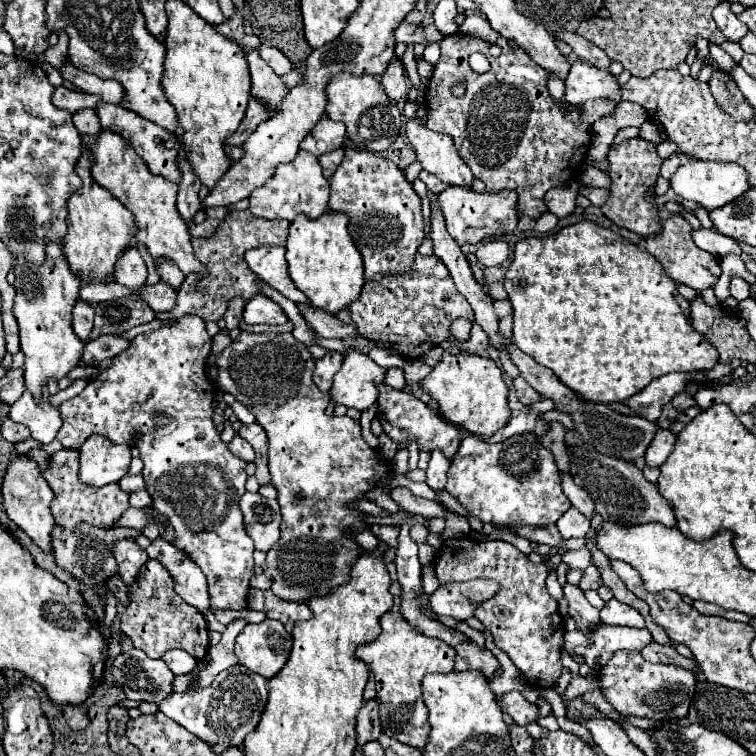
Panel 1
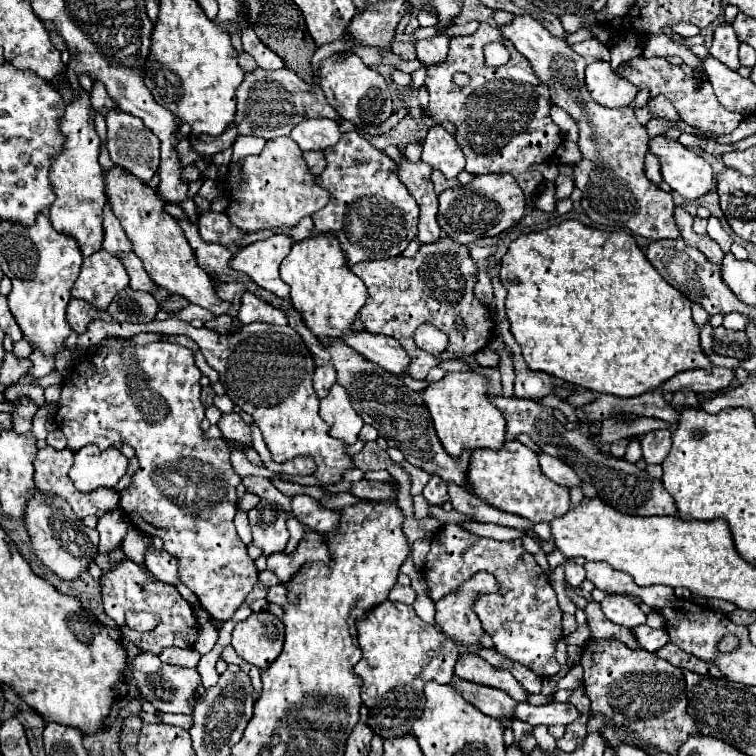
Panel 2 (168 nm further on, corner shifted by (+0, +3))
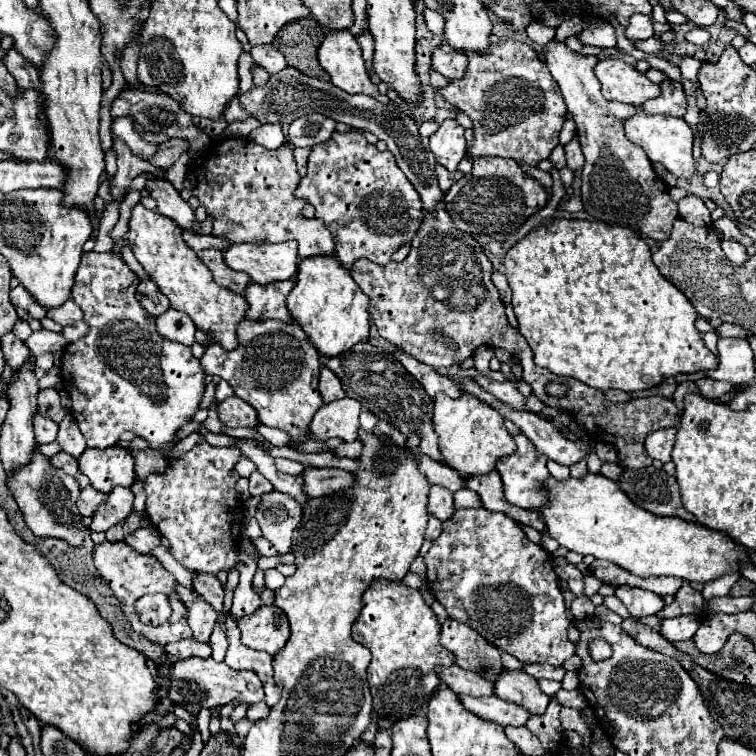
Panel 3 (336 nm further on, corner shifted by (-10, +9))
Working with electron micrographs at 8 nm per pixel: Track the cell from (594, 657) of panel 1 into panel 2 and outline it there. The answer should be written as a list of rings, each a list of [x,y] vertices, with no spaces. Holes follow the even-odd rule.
[[[640,625],[640,627],[632,627],[630,629],[634,639],[640,643],[642,649],[646,651],[656,651],[660,647],[664,647],[664,643],[668,643],[668,633],[664,629],[652,629],[648,625]]]

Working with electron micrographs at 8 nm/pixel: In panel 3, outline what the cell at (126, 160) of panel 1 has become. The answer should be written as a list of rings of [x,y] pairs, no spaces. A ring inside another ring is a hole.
[[[138,203],[132,211],[128,239],[134,257],[150,275],[150,279],[160,287],[160,291],[170,299],[170,307],[186,313],[198,329],[210,333],[212,341],[220,343],[226,351],[236,349],[236,325],[244,319],[248,303],[244,295],[238,295],[214,283],[210,269],[202,261],[198,261],[196,253],[182,241],[182,227],[172,219],[148,211],[142,203]]]

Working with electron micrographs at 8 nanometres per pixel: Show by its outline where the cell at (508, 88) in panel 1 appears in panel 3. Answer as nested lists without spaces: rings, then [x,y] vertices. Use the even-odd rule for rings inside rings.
[[[502,39],[496,47],[490,47],[490,55],[470,55],[470,65],[466,71],[466,79],[452,81],[444,89],[440,89],[440,95],[460,111],[464,111],[474,121],[474,143],[468,151],[470,157],[482,157],[482,155],[496,155],[506,159],[524,161],[528,165],[538,165],[542,159],[548,159],[550,151],[558,145],[558,133],[562,129],[562,123],[566,121],[566,103],[562,99],[562,93],[556,89],[558,83],[550,75],[548,67],[534,49],[530,49],[526,43]]]

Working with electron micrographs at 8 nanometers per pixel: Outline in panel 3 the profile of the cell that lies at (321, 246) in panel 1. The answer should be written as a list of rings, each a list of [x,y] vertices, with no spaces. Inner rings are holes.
[[[310,257],[300,263],[296,275],[296,287],[288,295],[288,311],[306,333],[308,341],[324,357],[336,357],[360,341],[368,341],[370,315],[368,299],[358,291],[350,271],[334,257]]]

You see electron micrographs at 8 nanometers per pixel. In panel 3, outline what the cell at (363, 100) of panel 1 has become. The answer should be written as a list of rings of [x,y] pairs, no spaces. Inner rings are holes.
[[[330,31],[318,47],[318,63],[330,75],[330,81],[346,93],[366,93],[378,101],[388,101],[370,81],[362,49],[350,31]]]

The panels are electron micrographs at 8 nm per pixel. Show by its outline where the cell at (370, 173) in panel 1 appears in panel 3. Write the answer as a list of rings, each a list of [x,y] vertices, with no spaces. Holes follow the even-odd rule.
[[[360,131],[334,133],[326,143],[312,147],[312,153],[308,157],[308,173],[300,179],[294,197],[306,199],[310,205],[314,205],[316,219],[322,219],[330,233],[336,237],[338,259],[348,269],[356,259],[370,259],[376,265],[386,265],[392,253],[398,247],[408,245],[422,225],[420,195],[394,163],[394,155],[390,155],[390,151],[378,151],[376,145],[370,145]]]

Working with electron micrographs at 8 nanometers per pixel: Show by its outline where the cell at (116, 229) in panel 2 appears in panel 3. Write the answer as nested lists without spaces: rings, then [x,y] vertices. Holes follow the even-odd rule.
[[[114,139],[114,145],[112,145],[114,153],[116,153],[116,161],[118,161],[118,171],[116,171],[116,177],[114,177],[114,183],[112,183],[112,189],[110,189],[110,195],[120,201],[122,193],[130,187],[132,179],[138,177],[140,173],[144,171],[152,171],[150,163],[146,163],[144,159],[138,159],[124,141],[120,139]]]

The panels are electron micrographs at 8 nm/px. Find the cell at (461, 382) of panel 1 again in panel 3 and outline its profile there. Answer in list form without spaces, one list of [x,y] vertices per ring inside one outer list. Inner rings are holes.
[[[462,393],[460,399],[438,395],[434,401],[432,423],[438,435],[442,463],[454,469],[462,479],[470,479],[474,475],[488,475],[496,471],[496,463],[516,451],[516,443],[512,435],[506,431],[500,413],[486,403],[482,405],[476,397],[468,393]]]

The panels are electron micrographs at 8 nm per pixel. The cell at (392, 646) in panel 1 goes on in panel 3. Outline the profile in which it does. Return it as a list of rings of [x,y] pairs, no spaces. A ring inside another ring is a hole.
[[[376,579],[364,593],[364,607],[354,621],[352,637],[372,653],[368,665],[368,683],[378,715],[402,711],[410,715],[410,703],[430,695],[440,687],[436,667],[454,663],[454,655],[440,645],[440,623],[426,605],[420,591],[406,587],[402,581]]]

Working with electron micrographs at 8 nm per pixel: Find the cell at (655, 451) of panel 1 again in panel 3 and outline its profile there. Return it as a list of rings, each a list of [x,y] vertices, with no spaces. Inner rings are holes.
[[[660,429],[660,431],[654,431],[646,437],[646,453],[652,457],[652,459],[658,459],[662,463],[668,463],[670,461],[670,453],[672,453],[672,445],[674,445],[674,435],[676,435],[676,429]]]

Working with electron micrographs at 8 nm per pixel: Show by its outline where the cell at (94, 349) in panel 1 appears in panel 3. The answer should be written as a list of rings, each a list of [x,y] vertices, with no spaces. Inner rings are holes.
[[[168,309],[160,317],[156,317],[156,329],[166,339],[184,343],[188,347],[194,343],[194,333],[196,333],[194,323],[190,323],[190,317],[188,315],[176,313],[174,309]]]

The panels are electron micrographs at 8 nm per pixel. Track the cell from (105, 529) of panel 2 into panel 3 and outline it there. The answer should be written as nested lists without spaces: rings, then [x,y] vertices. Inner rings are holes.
[[[114,487],[108,499],[92,513],[90,531],[108,531],[112,525],[124,521],[132,513],[134,495],[126,487]]]

